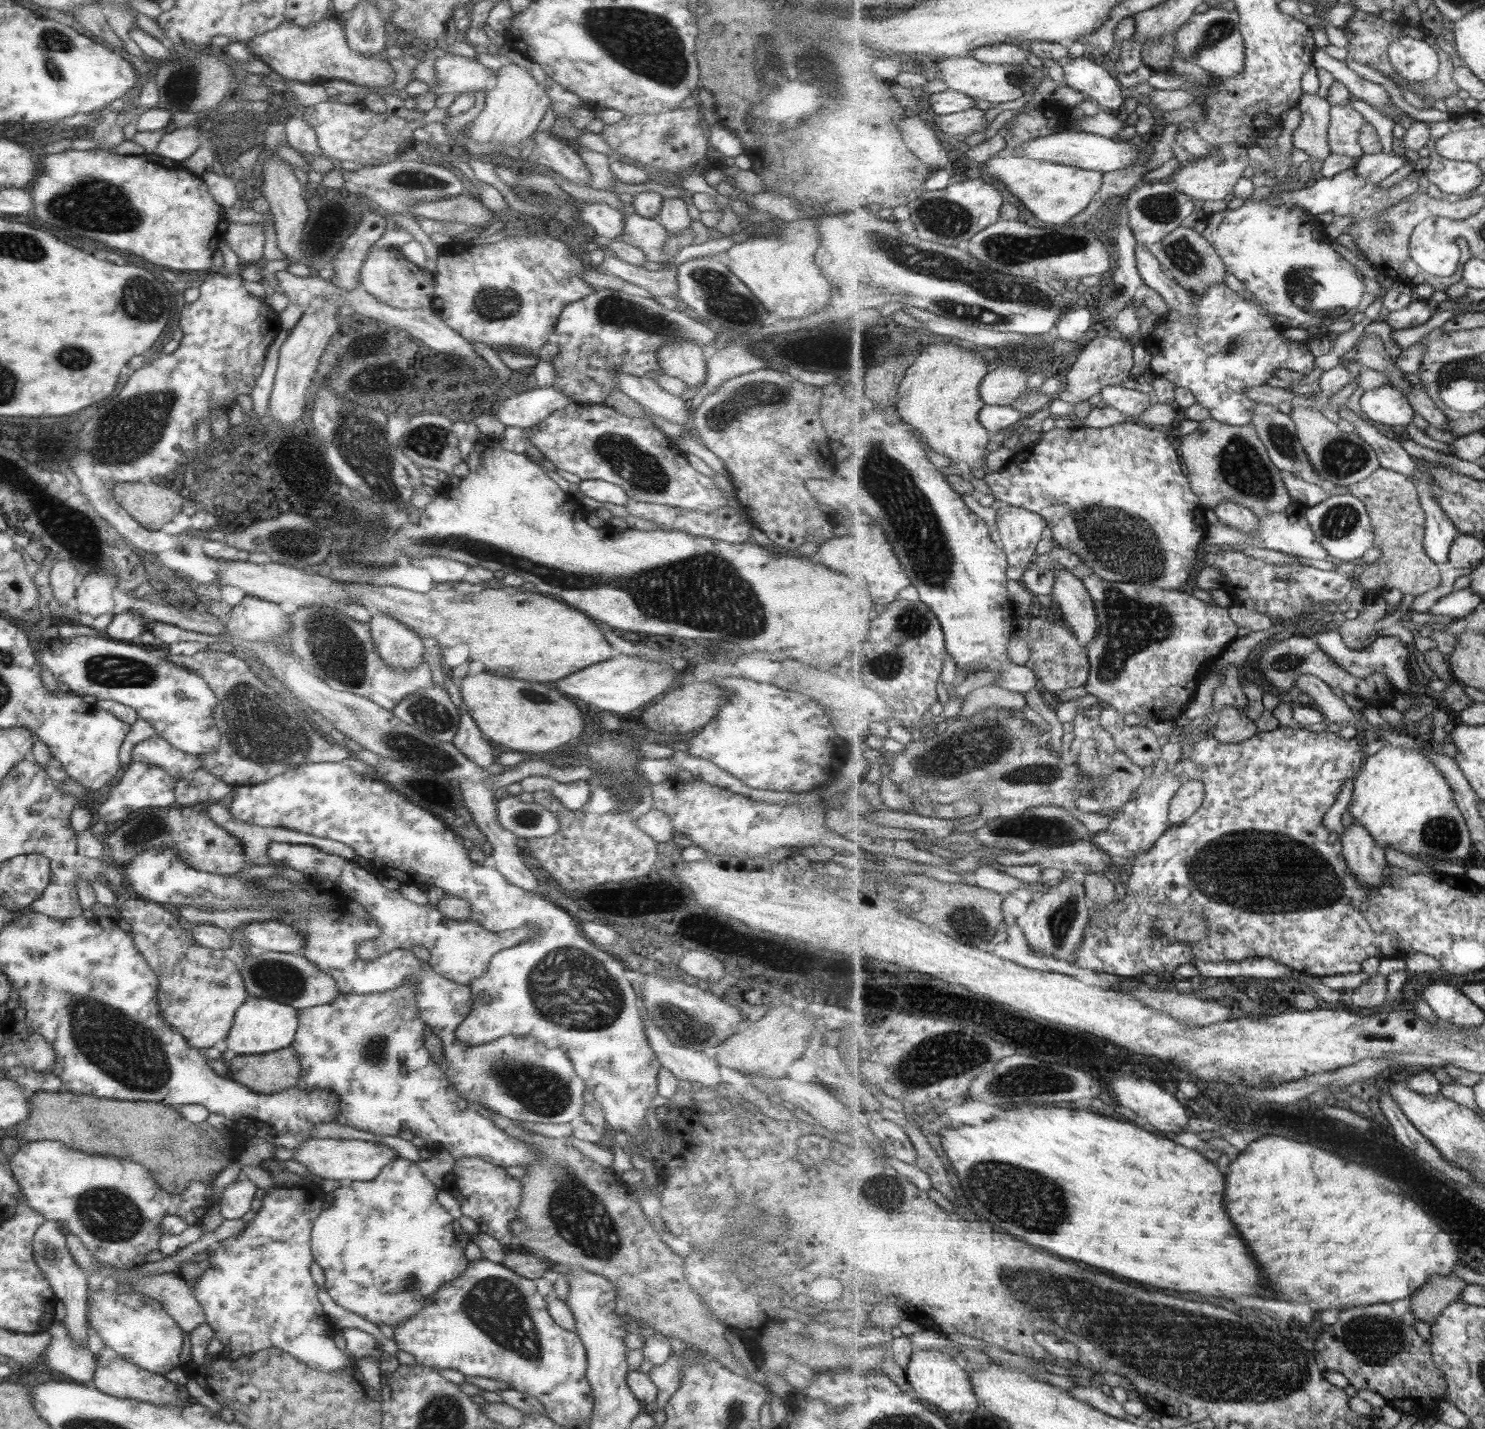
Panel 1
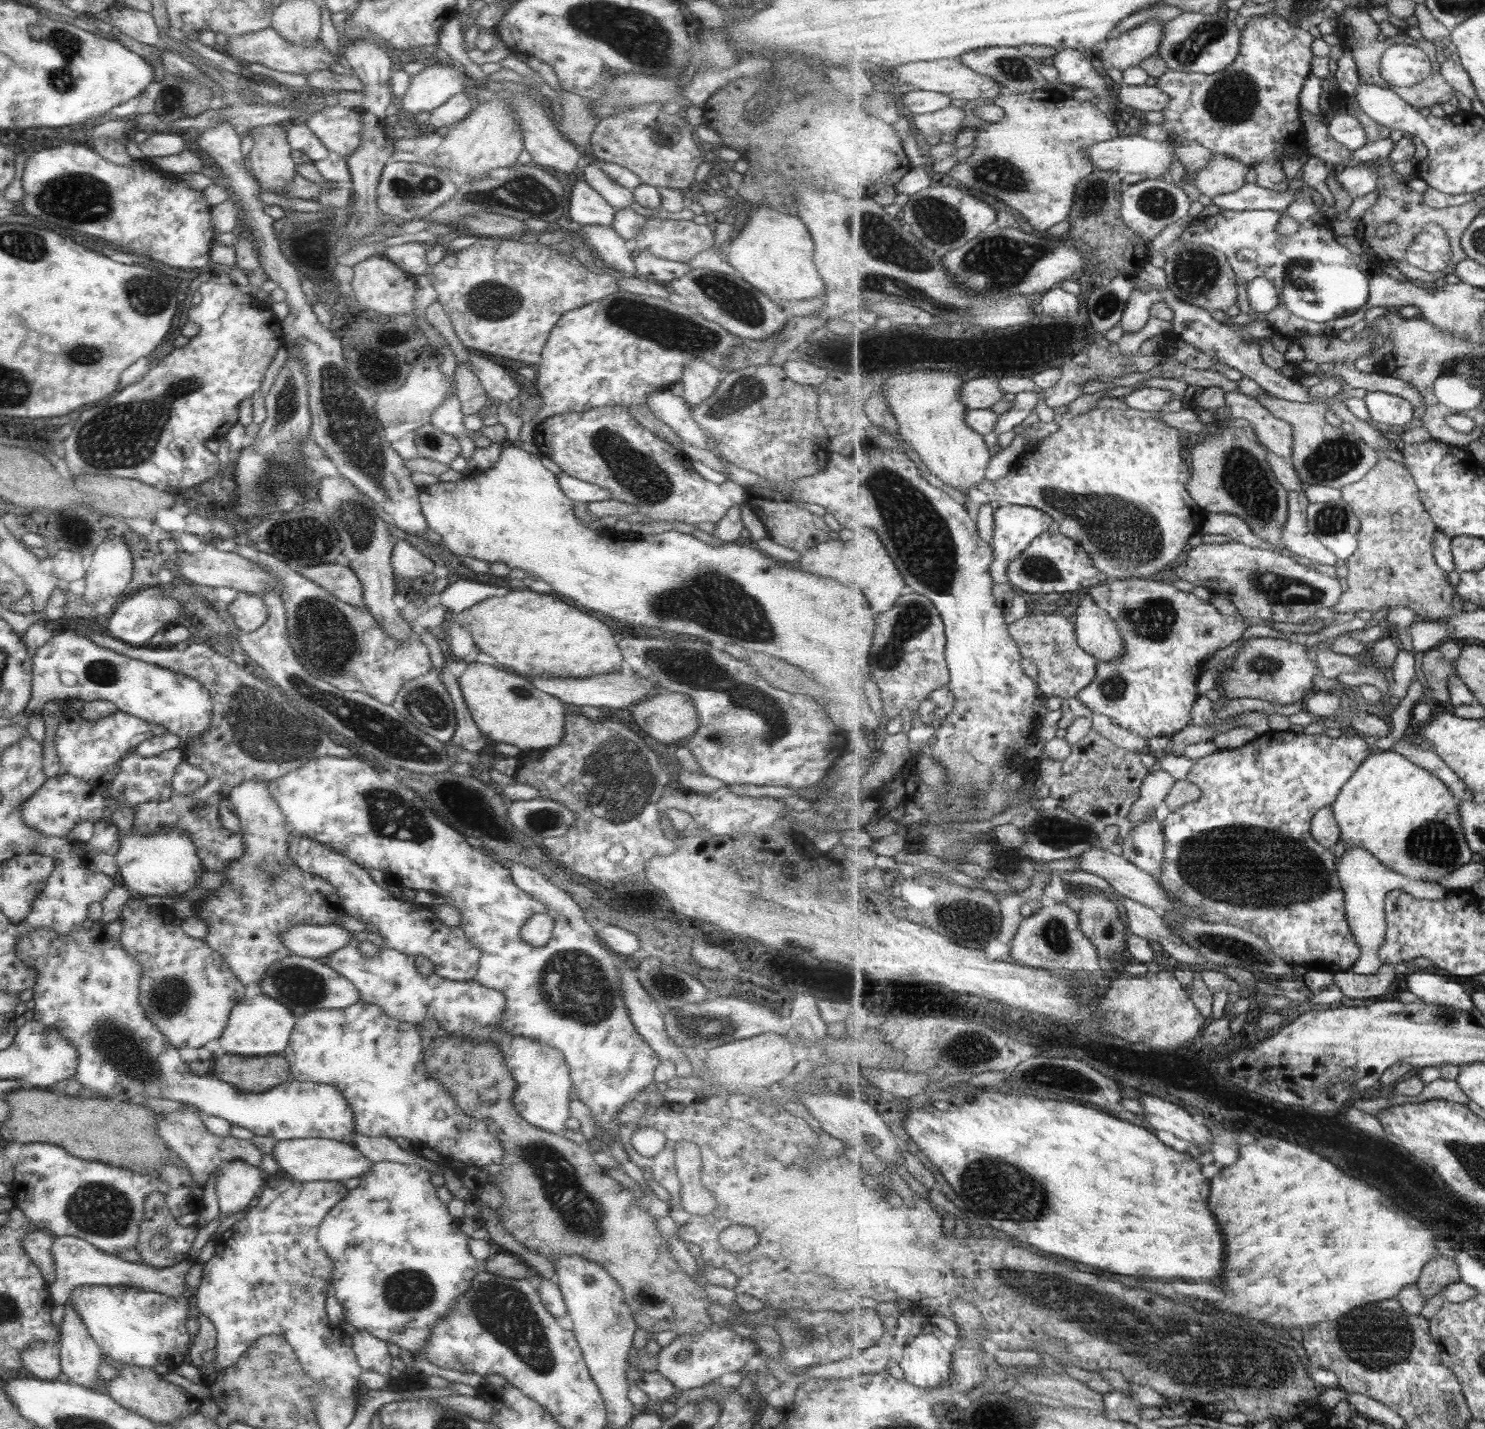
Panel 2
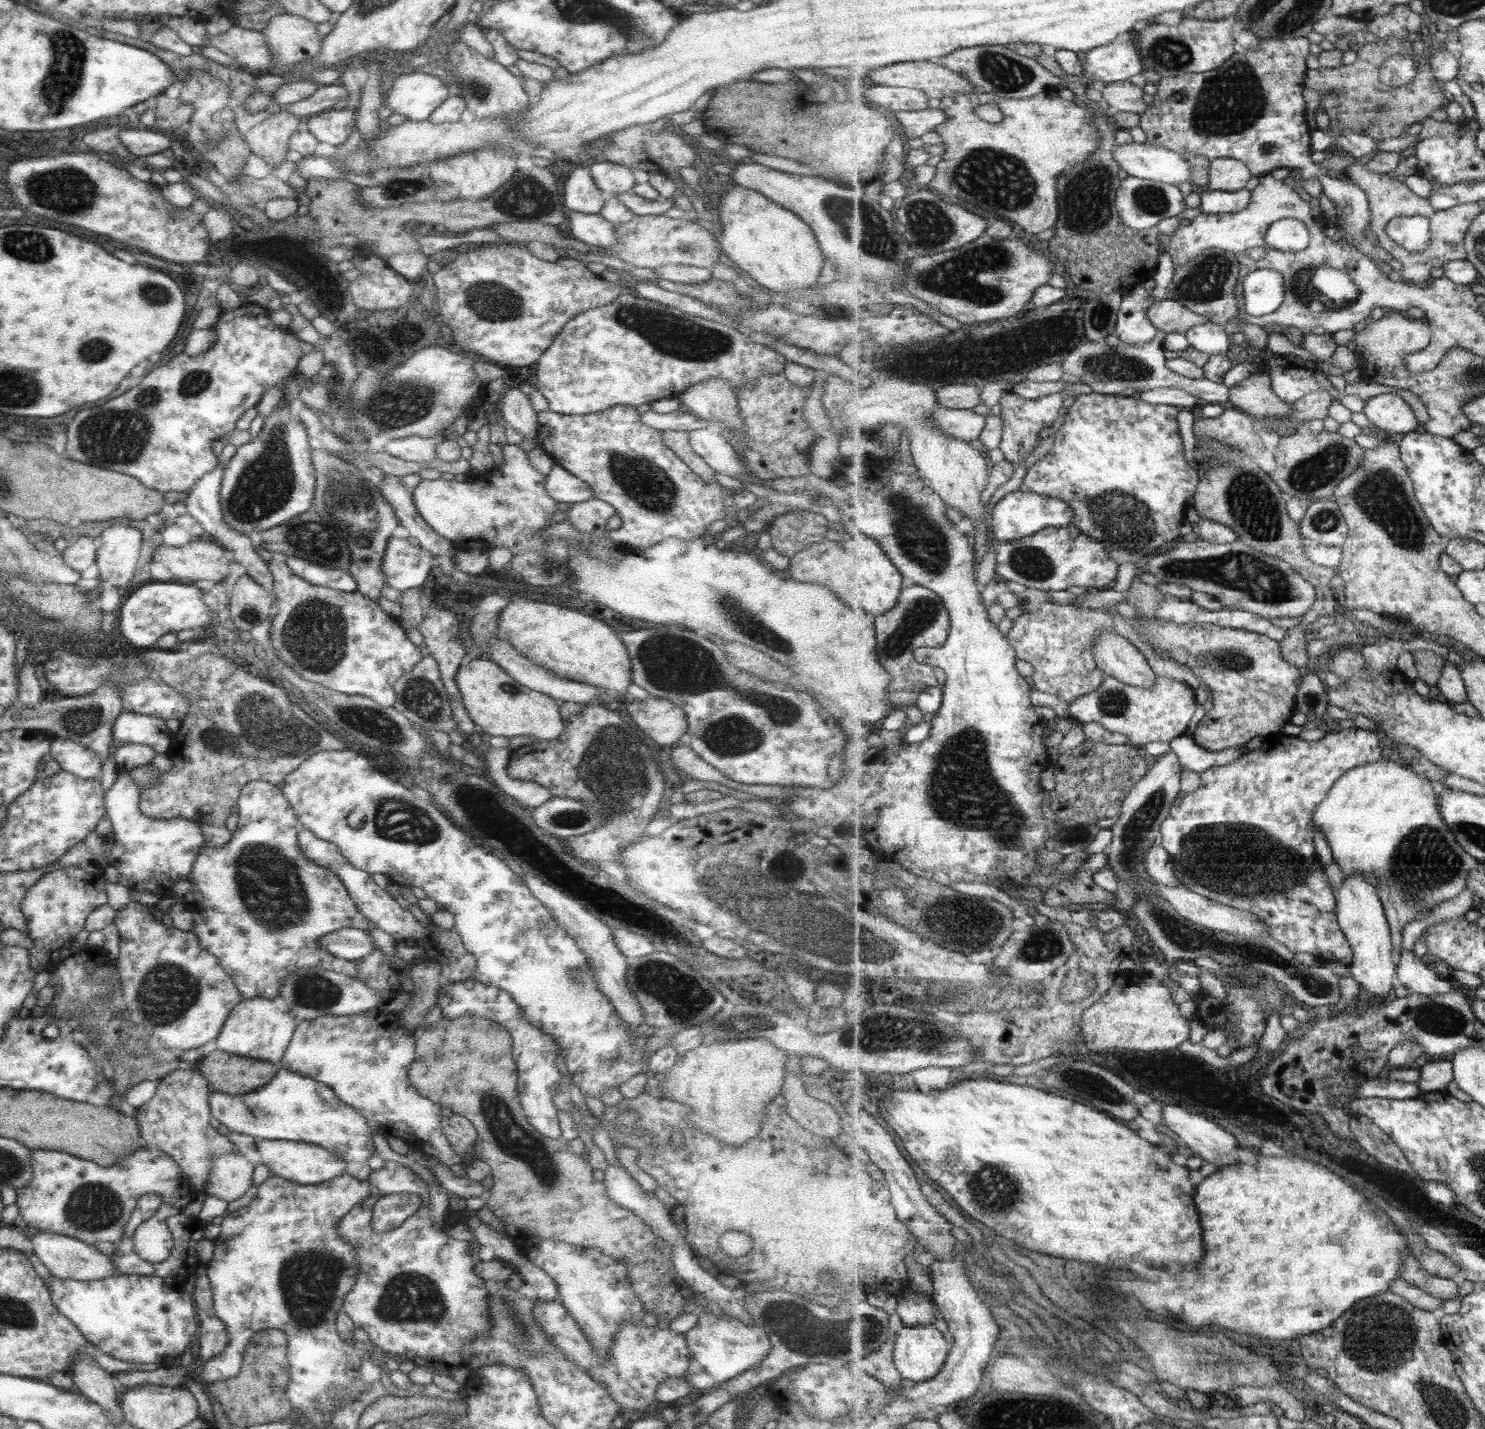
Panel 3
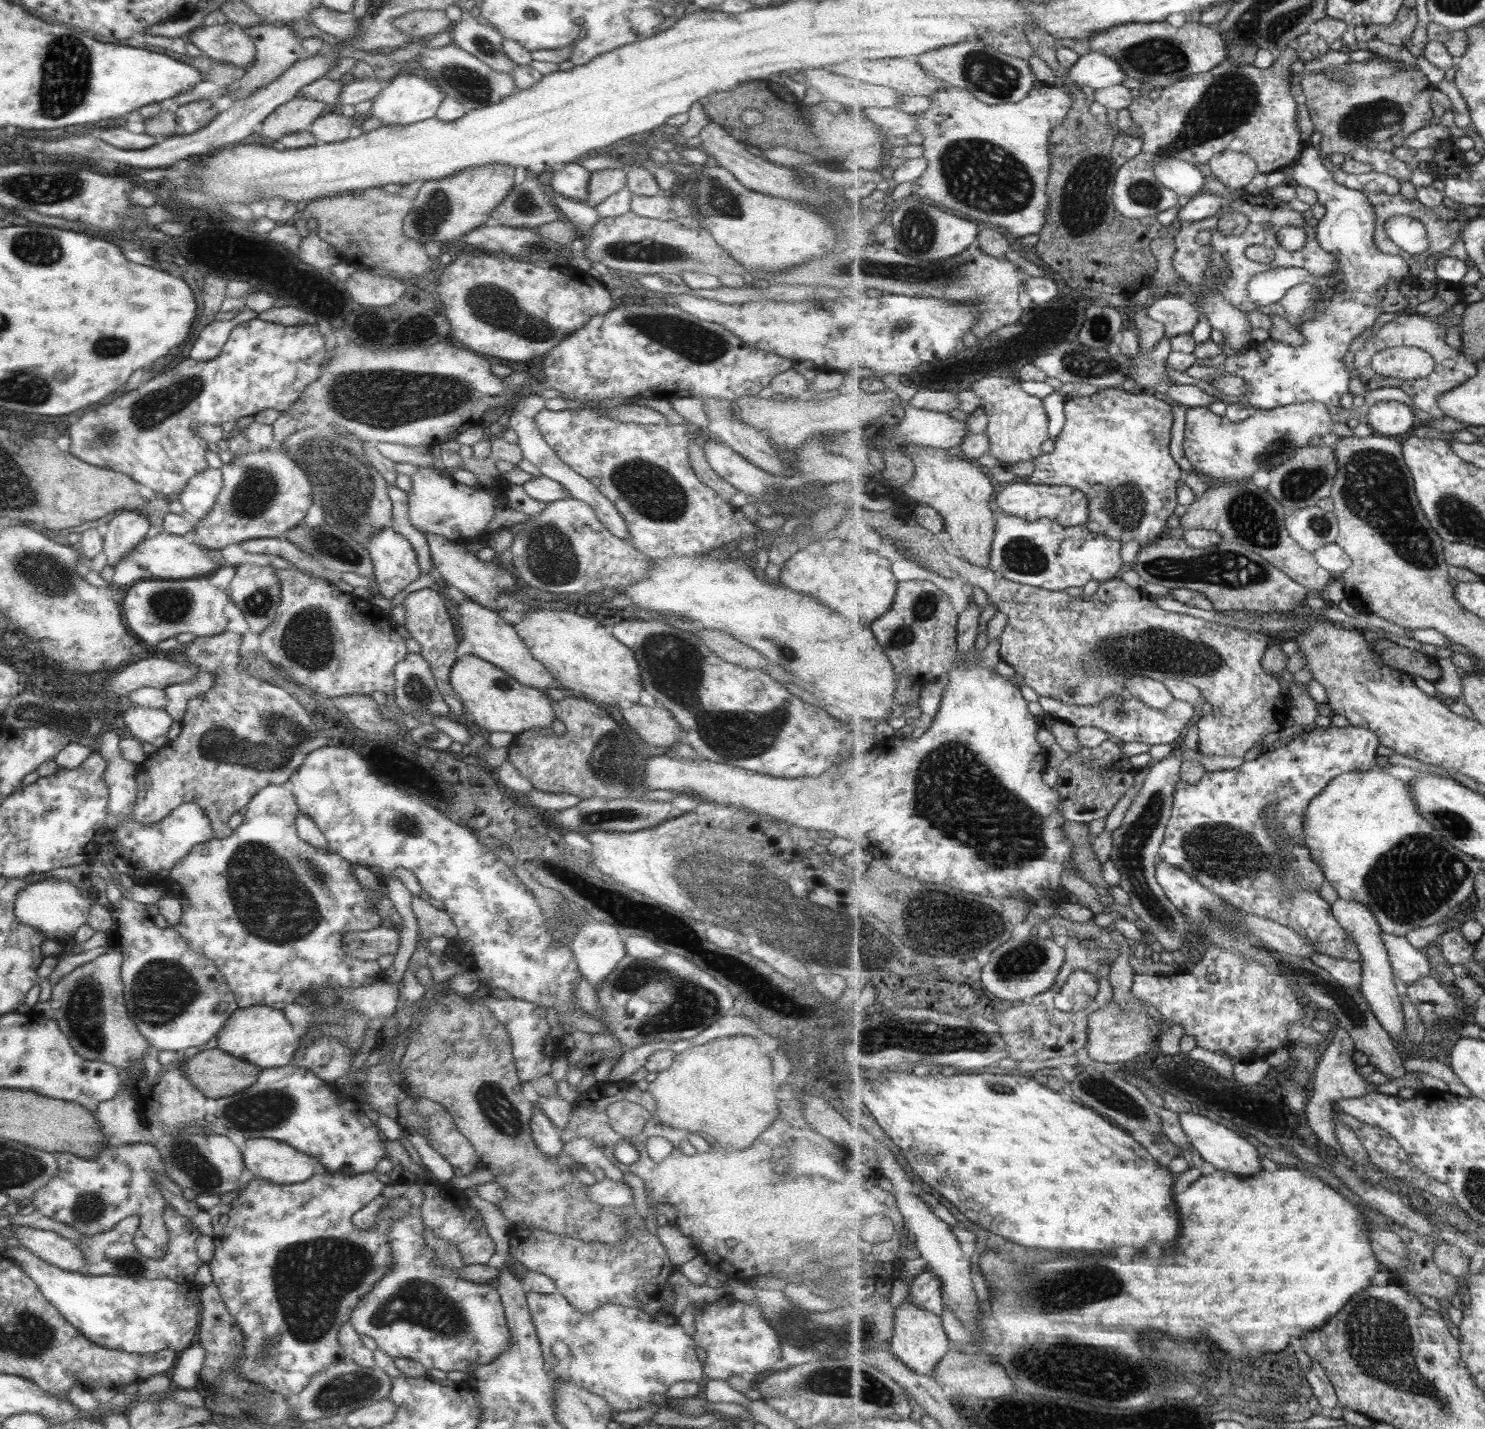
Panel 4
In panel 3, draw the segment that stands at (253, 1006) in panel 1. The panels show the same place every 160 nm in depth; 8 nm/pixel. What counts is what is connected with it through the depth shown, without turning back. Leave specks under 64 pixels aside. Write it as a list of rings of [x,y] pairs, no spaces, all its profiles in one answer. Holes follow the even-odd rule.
[[[242,999],[229,1011],[227,1018],[225,1018],[225,1022],[223,1022],[223,1026],[215,1038],[215,1048],[223,1053],[279,1066],[296,1023],[297,1020],[291,1013],[279,1011],[269,999]]]

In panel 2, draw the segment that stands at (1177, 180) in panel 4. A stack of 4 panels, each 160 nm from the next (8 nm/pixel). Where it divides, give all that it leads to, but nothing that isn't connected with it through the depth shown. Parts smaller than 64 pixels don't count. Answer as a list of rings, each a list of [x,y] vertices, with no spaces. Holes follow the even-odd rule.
[[[1126,132],[1113,140],[1096,142],[1088,146],[1085,152],[1090,161],[1093,161],[1093,164],[1099,169],[1115,171],[1122,175],[1125,173],[1147,174],[1149,178],[1159,178],[1161,170],[1165,170],[1165,174],[1167,174],[1171,164],[1178,160],[1170,140],[1153,141],[1140,135],[1131,136]]]

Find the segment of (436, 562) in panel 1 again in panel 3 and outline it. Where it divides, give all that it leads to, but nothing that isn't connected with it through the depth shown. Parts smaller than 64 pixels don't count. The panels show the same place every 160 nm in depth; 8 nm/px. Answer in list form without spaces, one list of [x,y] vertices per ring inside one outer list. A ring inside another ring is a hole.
[[[389,537],[380,564],[385,584],[404,591],[420,586],[432,569],[432,556],[407,539]]]

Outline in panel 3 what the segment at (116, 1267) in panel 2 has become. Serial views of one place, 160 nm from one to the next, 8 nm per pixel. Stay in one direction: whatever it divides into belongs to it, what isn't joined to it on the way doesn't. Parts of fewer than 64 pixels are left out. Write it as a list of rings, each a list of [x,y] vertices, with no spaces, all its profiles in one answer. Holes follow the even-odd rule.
[[[39,1231],[30,1237],[31,1253],[50,1275],[60,1279],[96,1281],[105,1277],[117,1276],[109,1256],[99,1253],[93,1245],[80,1239],[63,1236],[49,1231]]]

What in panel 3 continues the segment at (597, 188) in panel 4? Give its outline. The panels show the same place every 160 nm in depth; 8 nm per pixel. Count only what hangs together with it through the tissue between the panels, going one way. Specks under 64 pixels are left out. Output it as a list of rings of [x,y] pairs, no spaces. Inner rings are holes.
[[[598,158],[588,159],[588,170],[595,186],[604,197],[614,197],[616,194],[624,192],[629,193],[636,183],[634,181],[635,172],[630,171],[626,166]]]

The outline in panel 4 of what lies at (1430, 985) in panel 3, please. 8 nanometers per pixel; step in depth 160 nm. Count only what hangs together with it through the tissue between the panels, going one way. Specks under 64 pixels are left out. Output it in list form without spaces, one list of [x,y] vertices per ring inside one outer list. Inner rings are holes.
[[[1383,931],[1383,943],[1389,952],[1391,967],[1395,977],[1410,985],[1427,976],[1434,976],[1434,958],[1429,958],[1424,950],[1417,950],[1404,937],[1397,937]]]

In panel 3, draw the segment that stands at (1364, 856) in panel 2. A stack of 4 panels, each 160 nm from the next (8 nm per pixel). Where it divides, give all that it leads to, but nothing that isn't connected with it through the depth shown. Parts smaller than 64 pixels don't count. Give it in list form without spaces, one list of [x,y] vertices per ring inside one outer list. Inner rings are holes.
[[[1357,872],[1353,876],[1345,876],[1342,885],[1335,891],[1337,899],[1337,919],[1341,931],[1349,940],[1354,952],[1354,961],[1350,968],[1351,975],[1359,982],[1369,995],[1379,997],[1383,1002],[1393,990],[1393,980],[1398,975],[1398,966],[1393,962],[1393,942],[1391,942],[1391,926],[1383,907],[1383,900],[1378,895],[1376,884],[1368,881],[1364,874]]]

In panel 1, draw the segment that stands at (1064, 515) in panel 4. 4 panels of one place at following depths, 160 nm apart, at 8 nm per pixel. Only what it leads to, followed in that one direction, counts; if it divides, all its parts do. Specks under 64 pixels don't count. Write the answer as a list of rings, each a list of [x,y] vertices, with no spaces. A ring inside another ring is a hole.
[[[1004,504],[997,511],[996,526],[1002,548],[1008,553],[1009,565],[1019,567],[1035,560],[1048,522],[1040,514]]]

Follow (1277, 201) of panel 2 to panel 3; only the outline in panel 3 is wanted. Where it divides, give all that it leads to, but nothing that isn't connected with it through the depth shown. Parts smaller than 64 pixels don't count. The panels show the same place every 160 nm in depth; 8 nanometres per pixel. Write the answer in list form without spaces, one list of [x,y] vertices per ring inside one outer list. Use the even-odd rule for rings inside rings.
[[[1200,190],[1200,210],[1205,214],[1229,214],[1242,211],[1252,205],[1252,190],[1237,192]]]

